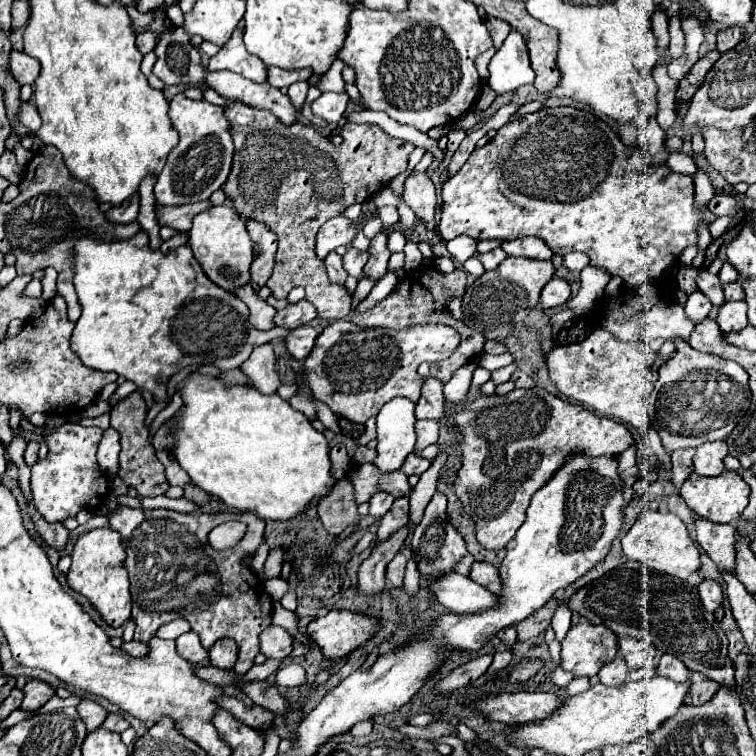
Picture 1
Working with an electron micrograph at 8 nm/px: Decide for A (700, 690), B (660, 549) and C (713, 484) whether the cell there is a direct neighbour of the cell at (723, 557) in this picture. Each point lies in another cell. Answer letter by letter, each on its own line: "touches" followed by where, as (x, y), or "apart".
A: apart
B: touches (697, 544)
C: touches (712, 520)

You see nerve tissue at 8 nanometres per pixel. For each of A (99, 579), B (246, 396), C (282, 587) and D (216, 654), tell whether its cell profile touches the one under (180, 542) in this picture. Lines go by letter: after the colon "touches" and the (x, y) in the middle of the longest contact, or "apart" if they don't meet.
A: touches (125, 568)
B: touches (247, 512)
C: touches (267, 592)
D: touches (236, 645)

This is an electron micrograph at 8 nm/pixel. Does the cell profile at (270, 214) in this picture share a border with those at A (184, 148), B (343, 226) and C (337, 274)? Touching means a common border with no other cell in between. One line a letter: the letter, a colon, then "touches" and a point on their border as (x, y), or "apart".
A: touches (232, 143)
B: touches (317, 233)
C: touches (328, 276)

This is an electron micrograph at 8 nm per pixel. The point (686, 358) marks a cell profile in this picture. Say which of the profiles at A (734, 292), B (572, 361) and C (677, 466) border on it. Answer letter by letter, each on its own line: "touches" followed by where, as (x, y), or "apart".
A: apart
B: touches (647, 407)
C: touches (683, 447)

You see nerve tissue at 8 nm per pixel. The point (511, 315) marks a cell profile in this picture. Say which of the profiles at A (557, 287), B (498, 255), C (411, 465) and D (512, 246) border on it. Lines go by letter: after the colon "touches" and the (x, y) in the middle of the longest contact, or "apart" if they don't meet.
A: touches (543, 289)
B: touches (497, 265)
C: apart
D: touches (529, 257)

